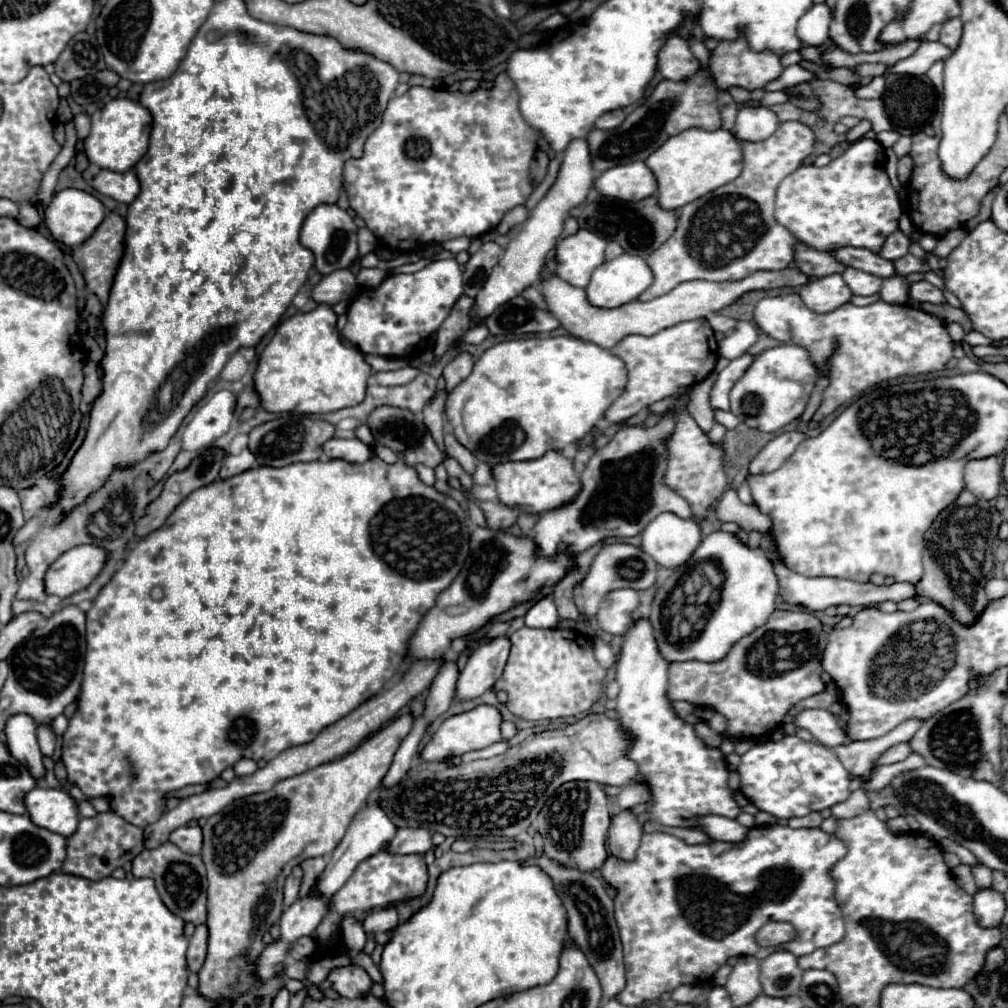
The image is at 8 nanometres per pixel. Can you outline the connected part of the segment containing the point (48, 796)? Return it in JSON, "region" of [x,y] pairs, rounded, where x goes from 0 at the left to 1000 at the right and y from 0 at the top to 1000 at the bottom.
{"region":[[[35,782],[25,790],[27,808],[33,817],[57,825],[61,829],[70,829],[78,817],[76,796],[63,784],[57,782]]]}

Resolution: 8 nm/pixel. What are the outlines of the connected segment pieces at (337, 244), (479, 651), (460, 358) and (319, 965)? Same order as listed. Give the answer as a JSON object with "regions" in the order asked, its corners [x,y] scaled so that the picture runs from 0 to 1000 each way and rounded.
{"regions":[[[[318,202],[305,214],[301,228],[299,228],[299,242],[311,250],[313,266],[318,272],[328,272],[332,268],[346,266],[356,254],[354,224],[350,216],[342,208],[338,208],[334,202]]],[[[505,631],[489,633],[483,639],[471,643],[463,661],[457,665],[453,677],[453,692],[467,694],[483,687],[495,675],[505,653],[505,643]]],[[[455,349],[441,365],[439,365],[439,375],[443,379],[443,387],[447,389],[457,377],[461,377],[465,371],[467,371],[467,365],[469,365],[469,351],[465,349]]],[[[344,948],[314,950],[314,954],[311,954],[311,960],[305,960],[305,972],[311,976],[318,976],[330,960],[340,960],[346,956],[348,956],[348,950],[344,950]]]]}

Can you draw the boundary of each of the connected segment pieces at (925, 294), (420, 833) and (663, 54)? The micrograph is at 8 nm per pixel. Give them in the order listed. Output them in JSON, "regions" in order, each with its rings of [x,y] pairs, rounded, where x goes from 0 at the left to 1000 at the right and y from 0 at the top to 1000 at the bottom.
{"regions":[[[[914,278],[914,280],[908,280],[904,282],[904,298],[912,298],[912,300],[938,300],[938,294],[936,294],[936,288],[928,286],[926,282]]],[[[396,821],[392,831],[386,835],[386,843],[392,847],[420,847],[430,841],[428,829],[430,825],[424,821]]],[[[668,34],[654,52],[654,71],[660,79],[682,79],[693,69],[693,60],[684,50],[680,38]]]]}

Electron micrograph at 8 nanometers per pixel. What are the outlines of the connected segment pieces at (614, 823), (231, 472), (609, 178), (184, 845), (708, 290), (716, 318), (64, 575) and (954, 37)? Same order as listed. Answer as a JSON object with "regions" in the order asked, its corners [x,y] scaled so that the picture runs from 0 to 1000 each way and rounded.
{"regions":[[[[616,804],[606,810],[604,821],[604,843],[614,853],[630,853],[638,823],[626,804]]],[[[241,446],[239,450],[227,450],[219,462],[219,468],[217,468],[217,474],[231,474],[247,464],[253,462],[253,452],[247,448],[247,446]]],[[[636,159],[604,167],[590,179],[590,187],[604,196],[632,200],[652,190],[652,179],[644,165]]],[[[180,819],[174,825],[170,825],[168,833],[186,847],[197,847],[201,837],[201,827],[197,819]]],[[[779,266],[773,270],[747,270],[739,278],[733,280],[699,280],[699,278],[688,278],[678,280],[670,284],[660,294],[648,296],[644,300],[628,298],[624,302],[618,302],[616,306],[588,306],[584,298],[580,298],[580,288],[566,284],[564,280],[557,278],[553,272],[547,272],[545,276],[537,278],[539,296],[543,300],[543,306],[557,323],[570,335],[590,339],[596,345],[608,345],[614,337],[618,337],[624,331],[636,331],[636,333],[648,333],[660,325],[666,325],[674,319],[689,317],[703,313],[705,310],[713,310],[715,306],[727,302],[735,292],[745,288],[763,288],[763,286],[775,286],[775,284],[797,284],[803,280],[803,274],[799,274],[793,266]]],[[[705,312],[703,313],[703,319],[705,319],[705,325],[709,329],[721,329],[721,327],[727,327],[727,323],[729,323],[727,315],[717,313],[717,312]]],[[[80,540],[59,552],[45,571],[47,589],[66,593],[86,583],[100,567],[108,548],[96,540]]],[[[945,18],[941,22],[938,22],[936,30],[934,30],[934,42],[941,48],[941,50],[947,50],[951,40],[953,40],[953,32],[955,32],[955,24],[951,18]]]]}

